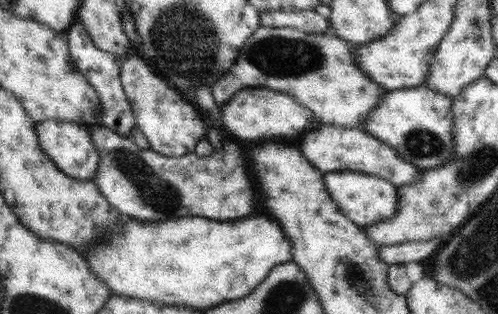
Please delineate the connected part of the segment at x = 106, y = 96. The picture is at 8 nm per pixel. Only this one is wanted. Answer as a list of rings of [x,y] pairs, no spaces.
[[[77,20],[65,31],[72,61],[78,71],[84,74],[88,83],[96,90],[101,103],[101,125],[109,127],[118,135],[132,139],[133,129],[137,127],[130,103],[128,103],[124,88],[121,84],[120,70],[124,57],[115,53],[99,50],[93,44],[90,34]]]

